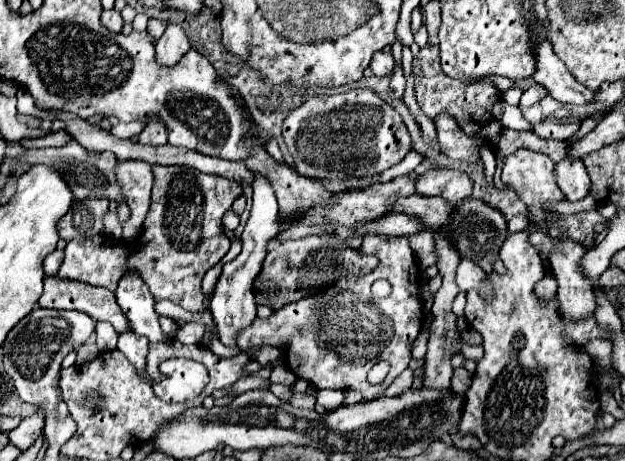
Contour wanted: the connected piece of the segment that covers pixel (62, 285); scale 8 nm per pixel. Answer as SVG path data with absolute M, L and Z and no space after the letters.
M47 276L39 306L53 310L81 310L95 320L111 322L117 332L131 330L127 316L123 316L123 310L115 300L115 294L107 288L63 280L59 276Z

